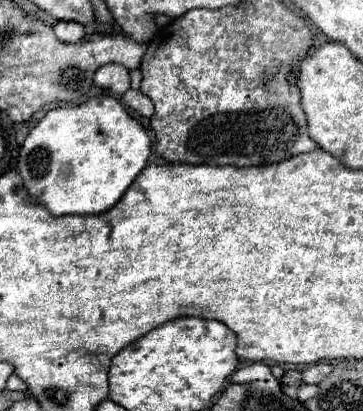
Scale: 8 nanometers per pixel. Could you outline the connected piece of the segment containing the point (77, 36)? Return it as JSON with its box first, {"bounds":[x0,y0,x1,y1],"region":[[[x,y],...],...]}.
{"bounds":[54,22,86,42],"region":[[[56,22],[54,34],[62,42],[78,42],[78,40],[82,40],[82,36],[86,36],[84,26],[78,22]]]}

